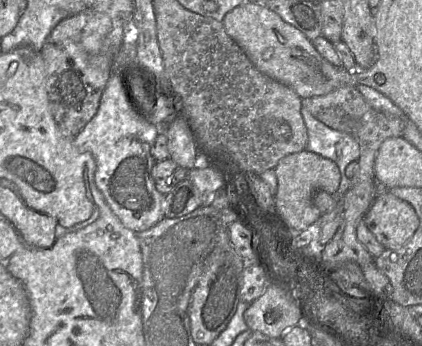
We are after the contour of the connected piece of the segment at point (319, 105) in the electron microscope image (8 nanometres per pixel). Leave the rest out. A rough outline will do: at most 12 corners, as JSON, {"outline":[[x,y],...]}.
{"outline":[[353,86],[302,99],[317,120],[359,144],[350,179],[375,182],[386,139],[402,137],[406,117],[373,109]]}

